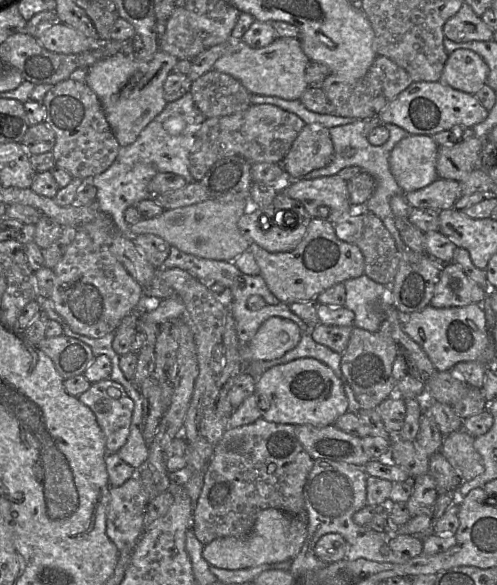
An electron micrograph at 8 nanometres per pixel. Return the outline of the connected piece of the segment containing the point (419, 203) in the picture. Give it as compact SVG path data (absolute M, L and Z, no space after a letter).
M438 177L428 186L404 195L412 208L437 211L453 208L461 196L460 182Z

